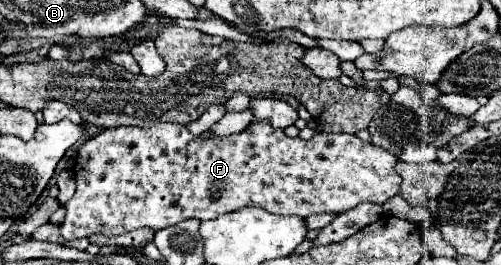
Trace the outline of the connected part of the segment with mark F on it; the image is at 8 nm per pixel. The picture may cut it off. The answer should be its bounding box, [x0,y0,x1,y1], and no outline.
[62,121,402,239]

